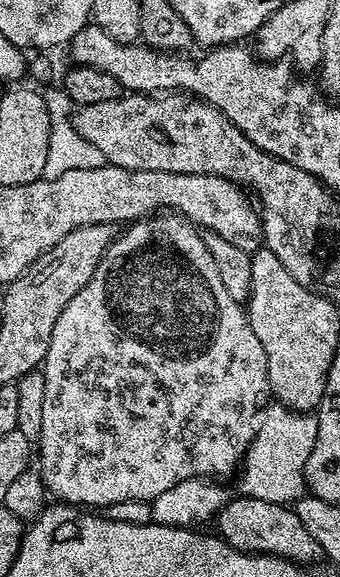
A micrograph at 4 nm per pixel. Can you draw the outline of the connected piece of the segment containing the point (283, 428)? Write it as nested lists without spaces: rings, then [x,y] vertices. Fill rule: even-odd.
[[[279,403],[265,408],[248,448],[248,454],[244,457],[242,468],[235,478],[235,492],[241,497],[266,499],[266,503],[288,505],[293,500],[292,445],[311,447],[314,439],[318,439],[318,420],[311,412],[298,413],[294,409],[285,409]]]

